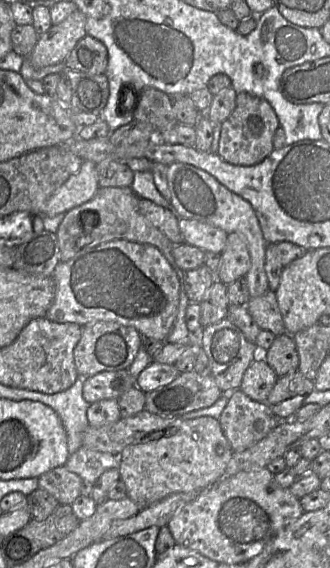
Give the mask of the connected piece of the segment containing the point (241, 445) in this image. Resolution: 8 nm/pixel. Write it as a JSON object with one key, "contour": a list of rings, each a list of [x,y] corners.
{"contour":[[[240,389],[229,394],[229,400],[222,411],[219,422],[232,450],[243,451],[266,437],[281,422],[291,419],[279,419],[267,402],[258,402],[249,398]]]}

